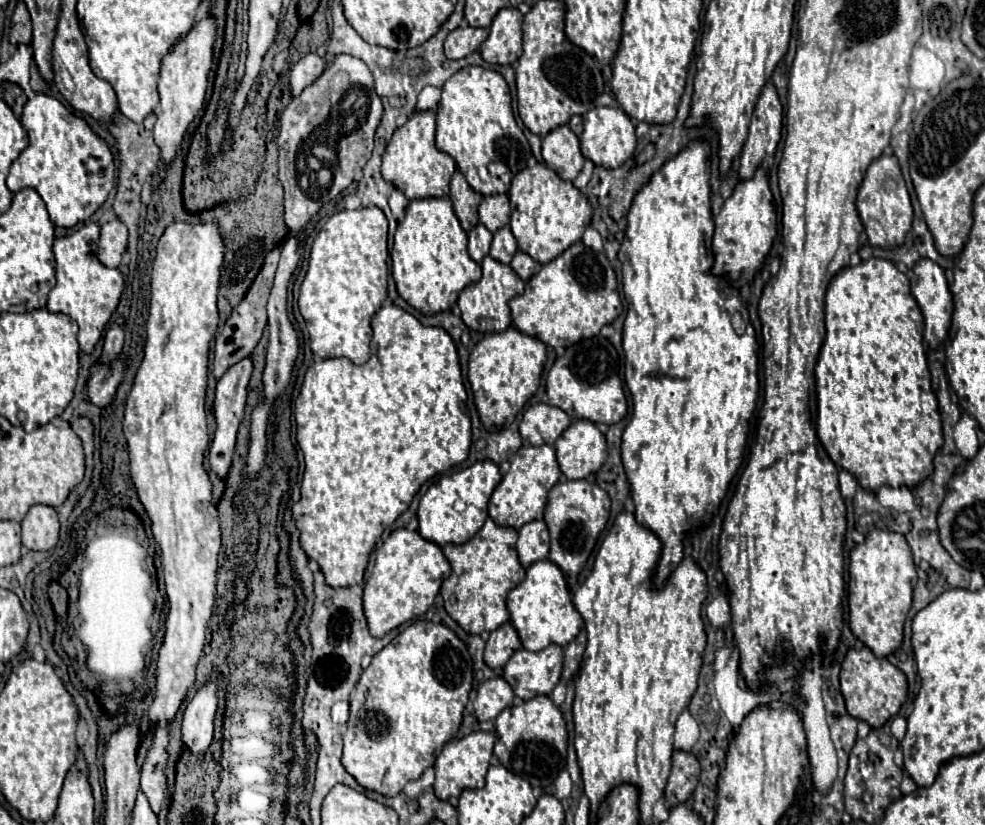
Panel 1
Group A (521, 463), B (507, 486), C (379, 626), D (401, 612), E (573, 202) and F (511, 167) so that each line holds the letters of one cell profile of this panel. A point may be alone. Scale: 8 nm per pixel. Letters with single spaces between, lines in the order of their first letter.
A B
C D
E
F

